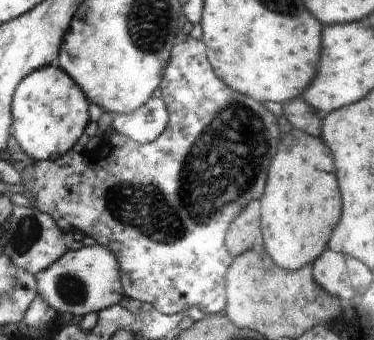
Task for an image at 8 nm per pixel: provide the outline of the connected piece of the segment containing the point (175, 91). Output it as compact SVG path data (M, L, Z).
M190 35L182 36L181 40L180 43L176 43L171 48L170 61L167 62L165 78L162 81L162 98L168 111L168 127L161 136L155 141L140 144L113 130L113 133L109 132L109 136L101 141L101 146L91 153L80 149L71 151L71 155L34 161L21 171L23 174L23 187L24 191L29 194L28 199L31 207L52 216L63 231L68 231L70 235L76 230L83 231L85 236L90 235L98 244L114 253L119 265L121 265L123 291L126 291L128 298L139 299L141 302L147 301L162 314L186 313L189 307L197 307L199 311L203 311L205 314L221 314L226 309L225 275L227 267L231 265L234 258L227 253L225 233L229 229L229 223L241 213L241 209L251 199L261 197L271 159L277 151L279 131L277 131L277 125L275 125L275 117L261 105L262 102L235 91L234 88L225 85L215 75L202 40L196 40Z

